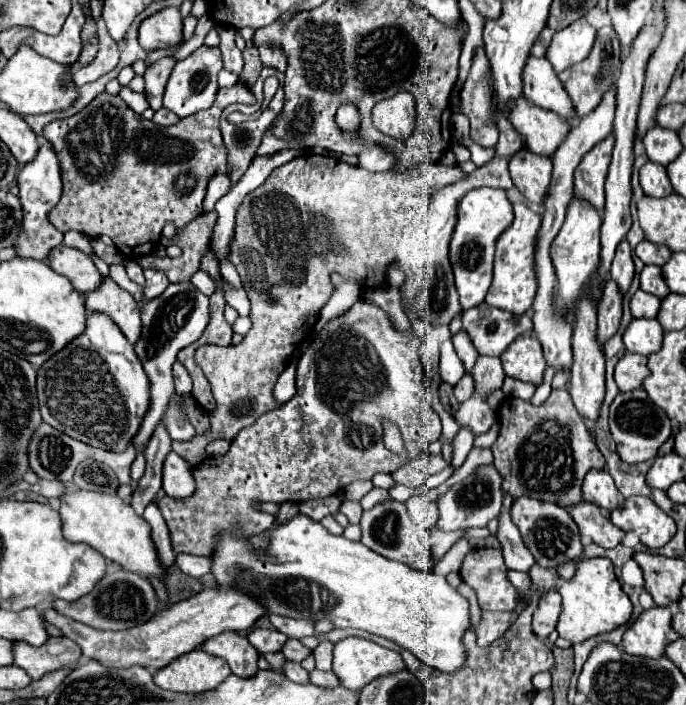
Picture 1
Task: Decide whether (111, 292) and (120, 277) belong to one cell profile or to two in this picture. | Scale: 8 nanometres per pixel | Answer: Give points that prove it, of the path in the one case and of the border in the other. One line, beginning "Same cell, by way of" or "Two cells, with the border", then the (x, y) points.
Two cells, with the border (111, 276), (111, 279), (119, 287), (132, 293), (133, 297), (141, 305)

